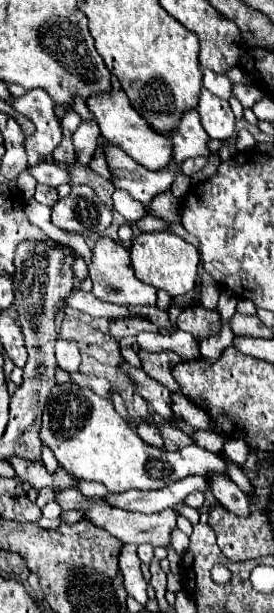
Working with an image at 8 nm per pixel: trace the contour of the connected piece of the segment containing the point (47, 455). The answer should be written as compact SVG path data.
M43 447L41 459L50 474L53 474L58 468L57 460L50 448Z

